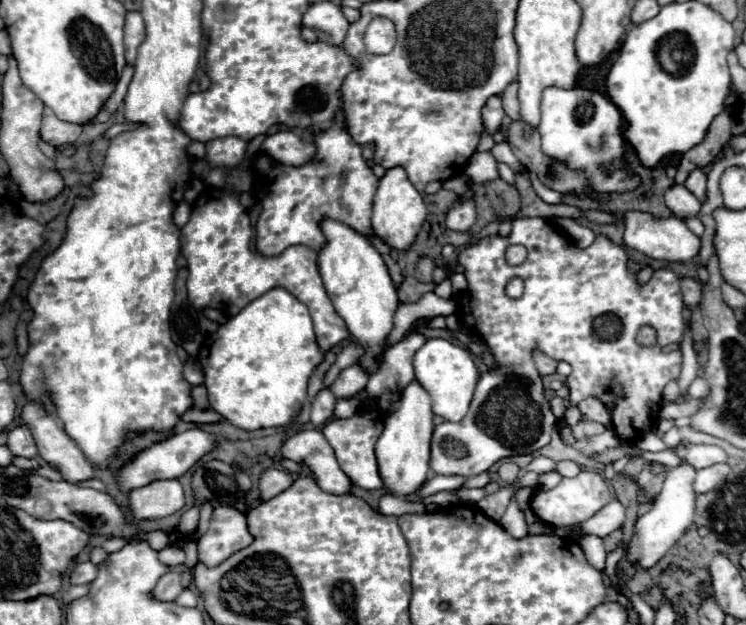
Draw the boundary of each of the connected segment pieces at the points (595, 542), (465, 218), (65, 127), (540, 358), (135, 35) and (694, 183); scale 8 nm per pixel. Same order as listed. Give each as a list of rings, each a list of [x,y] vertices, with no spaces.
[[[585,535],[585,537],[579,541],[579,545],[581,545],[581,549],[585,551],[587,561],[589,561],[595,569],[603,571],[603,569],[605,569],[605,557],[607,557],[607,551],[605,551],[605,547],[603,547],[603,539],[601,539],[601,537],[595,537],[595,535]]]
[[[473,199],[457,201],[447,213],[447,227],[457,233],[467,233],[475,223],[475,203]]]
[[[51,109],[45,111],[45,143],[61,147],[73,143],[79,135],[81,135],[81,125],[73,125],[57,119]]]
[[[539,351],[535,353],[535,363],[537,363],[537,369],[541,371],[541,375],[555,375],[555,371],[557,371],[557,361],[547,355],[541,355]]]
[[[137,11],[127,13],[125,19],[125,59],[129,65],[133,65],[135,57],[137,57],[137,49],[145,39],[145,25],[143,25],[143,17]]]
[[[697,169],[697,171],[693,171],[693,173],[689,175],[689,179],[685,181],[685,187],[687,187],[701,203],[705,203],[705,199],[707,199],[707,175],[705,175],[701,169]]]

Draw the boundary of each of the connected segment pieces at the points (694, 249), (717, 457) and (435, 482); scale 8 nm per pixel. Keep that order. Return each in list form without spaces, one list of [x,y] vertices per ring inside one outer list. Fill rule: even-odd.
[[[625,213],[625,245],[641,251],[643,255],[665,263],[691,263],[701,251],[701,239],[689,231],[685,221],[677,217],[653,217],[649,213]]]
[[[685,445],[685,447],[677,447],[675,453],[679,459],[693,465],[695,469],[703,469],[713,463],[729,461],[725,451],[719,447],[713,447],[713,445]]]
[[[435,475],[431,479],[425,481],[425,485],[419,489],[419,495],[421,497],[431,497],[439,491],[453,491],[453,489],[459,489],[463,485],[465,477],[445,477],[445,475]]]

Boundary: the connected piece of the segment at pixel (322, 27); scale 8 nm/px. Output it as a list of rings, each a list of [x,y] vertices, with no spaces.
[[[333,1],[325,3],[313,3],[303,13],[303,27],[315,29],[319,33],[319,41],[325,41],[329,45],[343,45],[349,21],[343,17],[343,11]]]

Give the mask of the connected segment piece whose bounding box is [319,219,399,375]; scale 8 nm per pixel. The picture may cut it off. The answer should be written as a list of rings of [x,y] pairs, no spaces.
[[[325,219],[321,229],[327,237],[327,245],[319,253],[319,273],[325,283],[327,295],[335,305],[335,311],[345,321],[349,335],[357,339],[363,347],[363,355],[357,365],[365,373],[375,373],[383,361],[387,351],[387,337],[393,331],[393,315],[399,307],[399,297],[395,283],[389,275],[389,269],[381,257],[381,253],[365,239],[355,233],[351,227]]]

